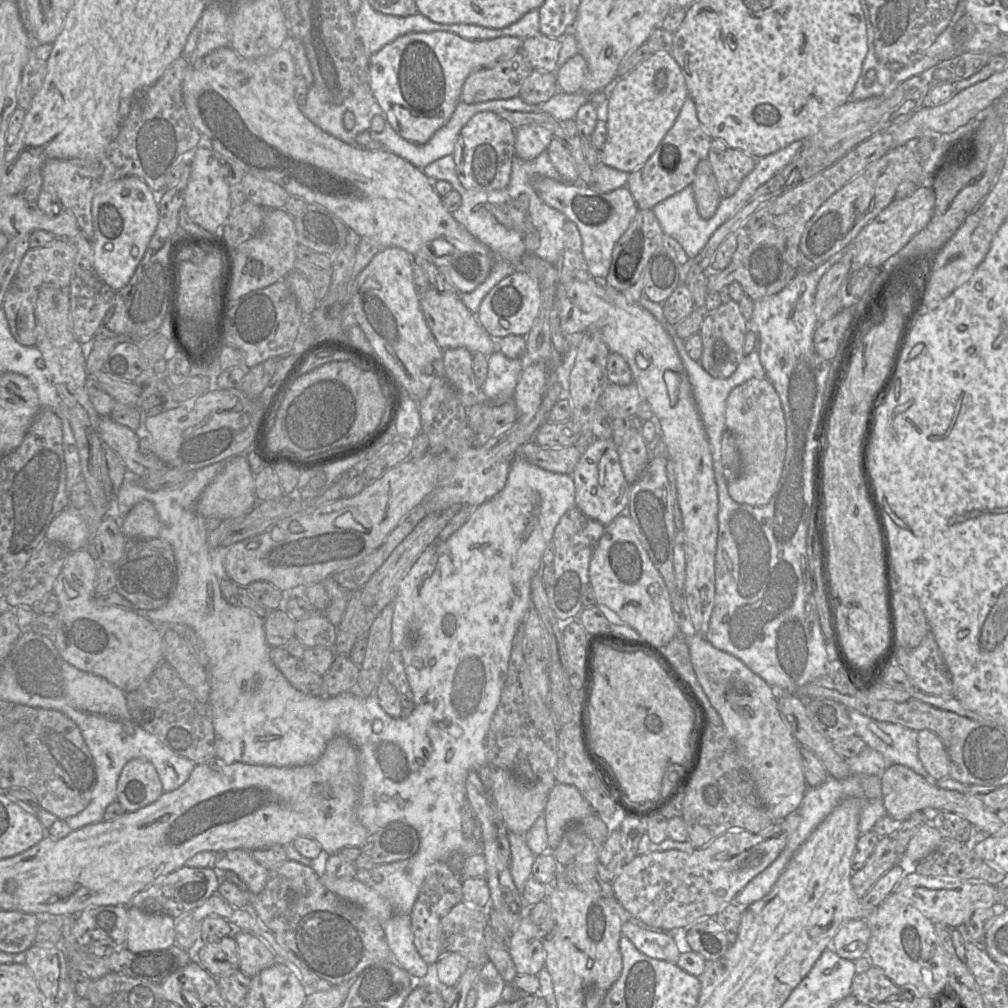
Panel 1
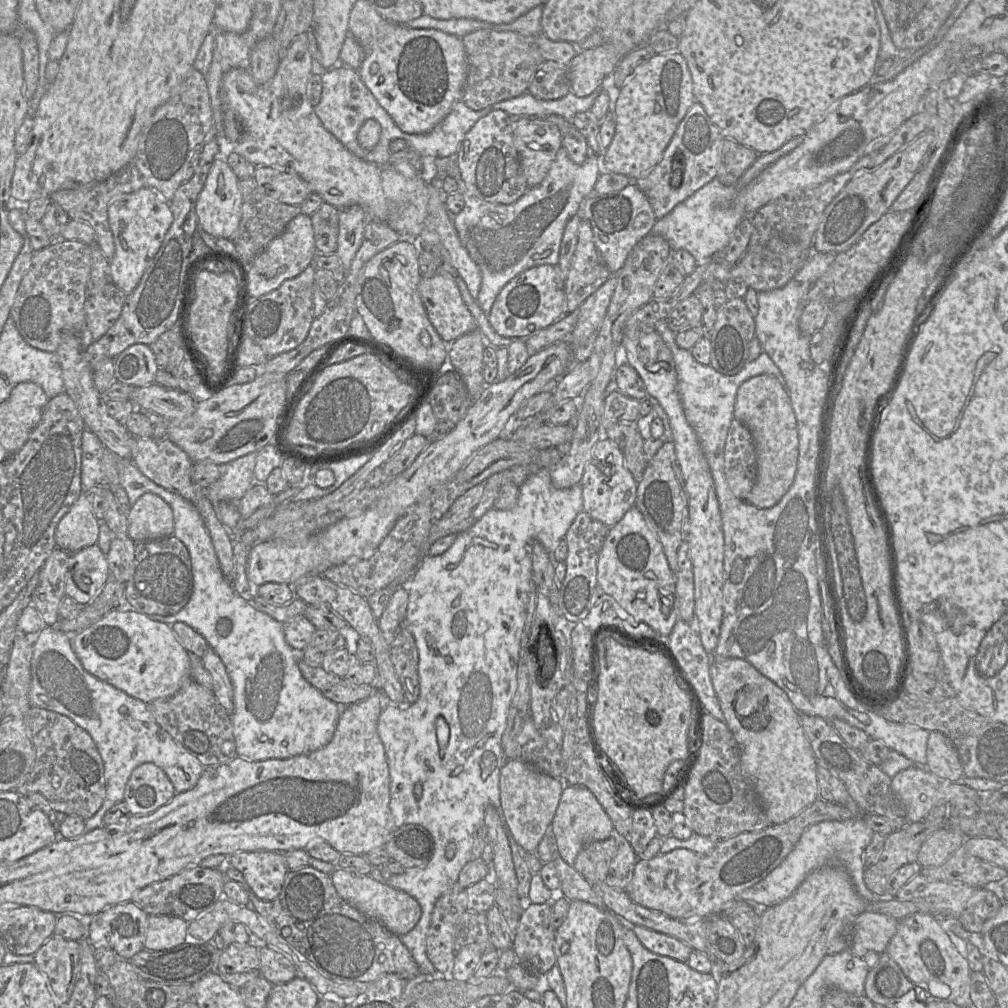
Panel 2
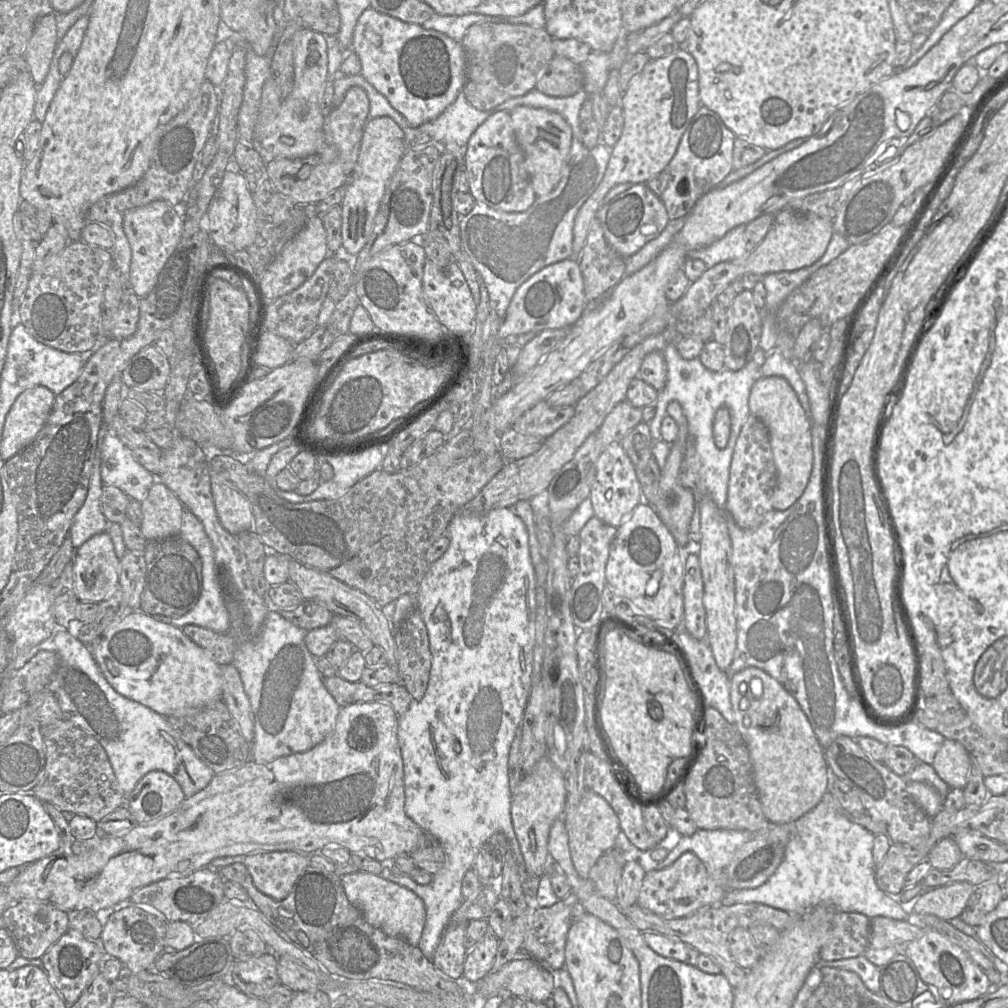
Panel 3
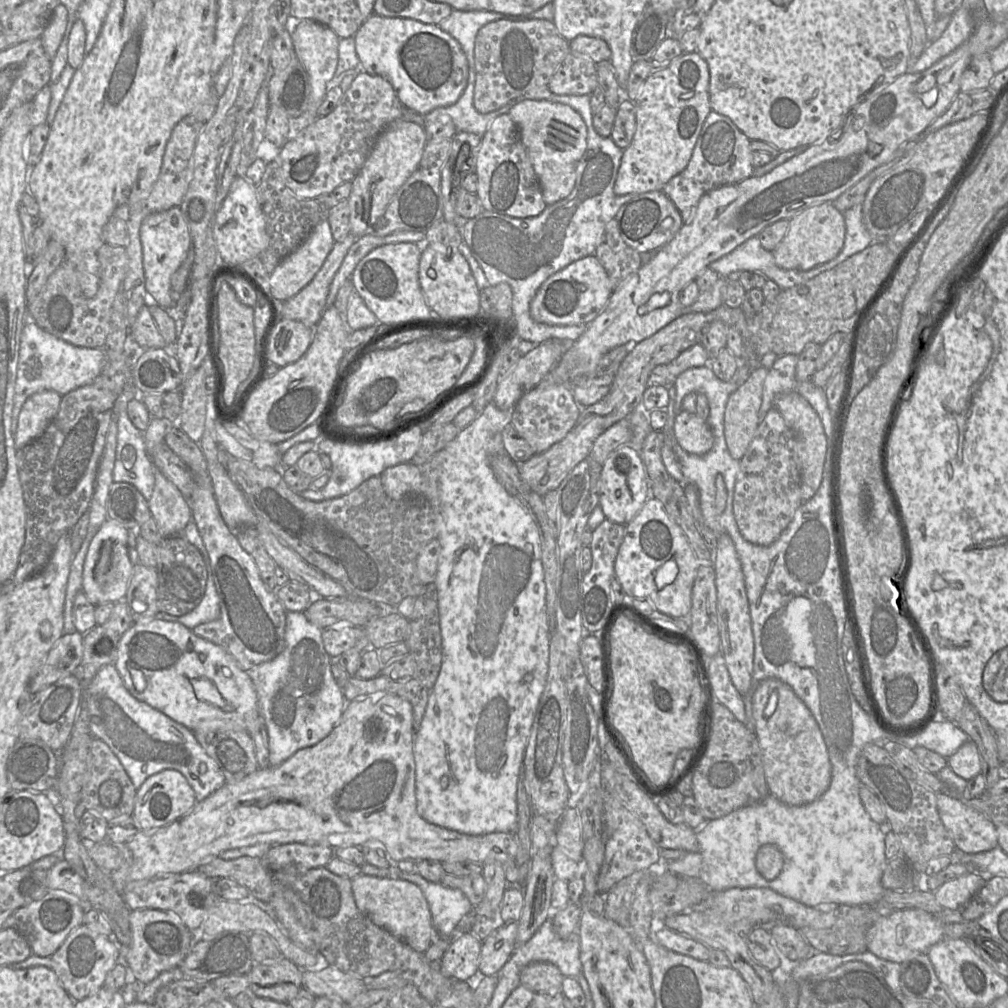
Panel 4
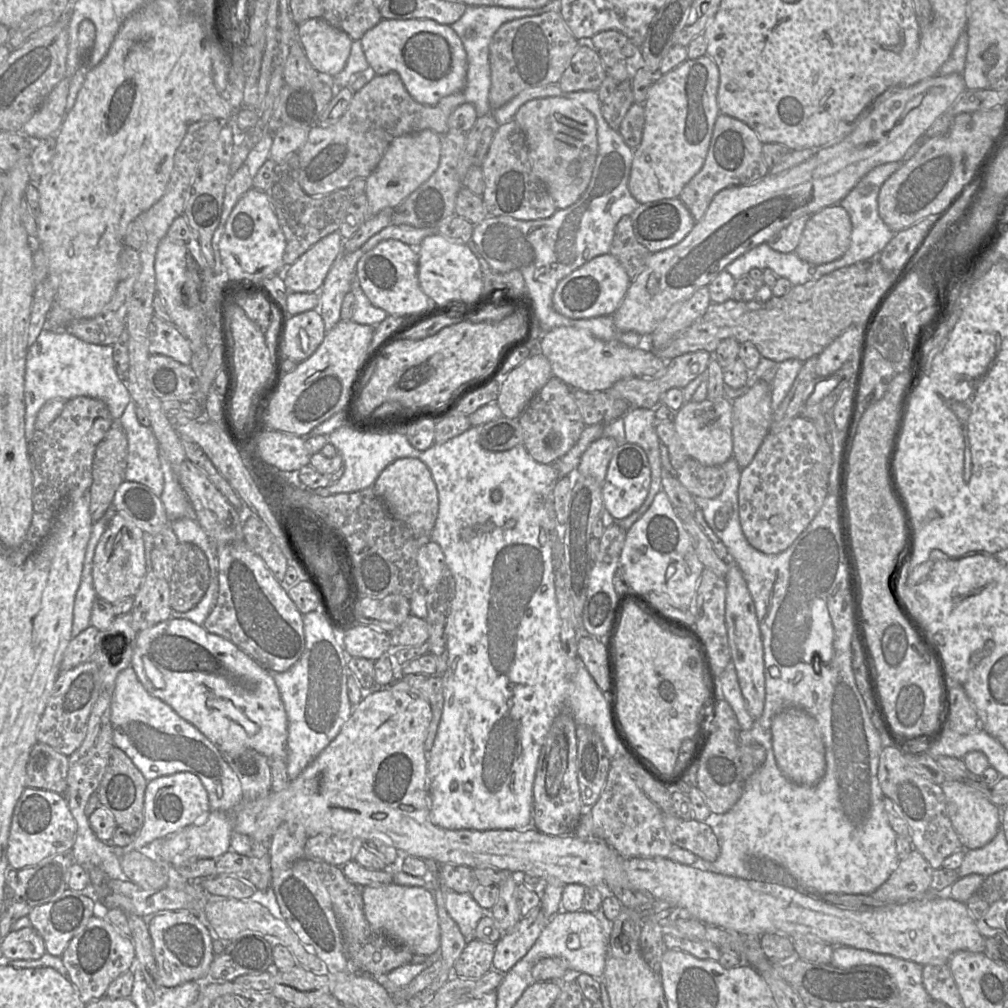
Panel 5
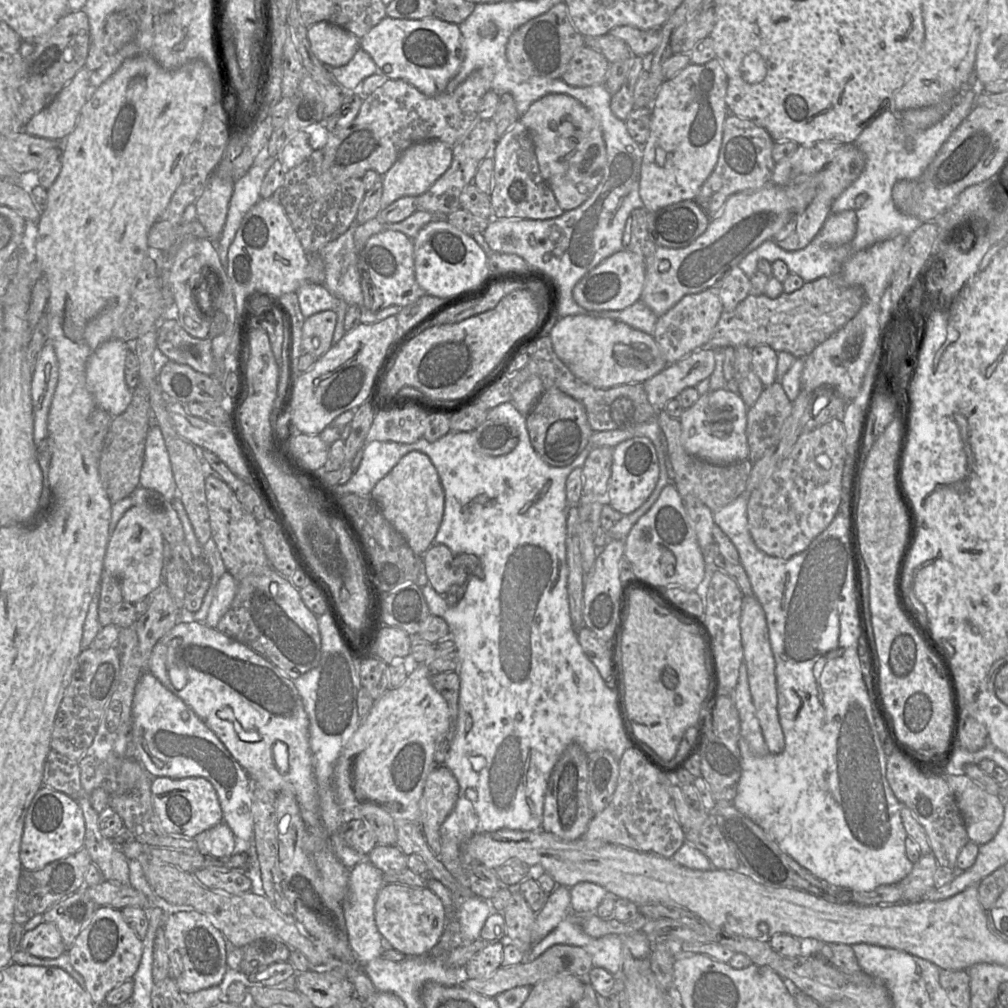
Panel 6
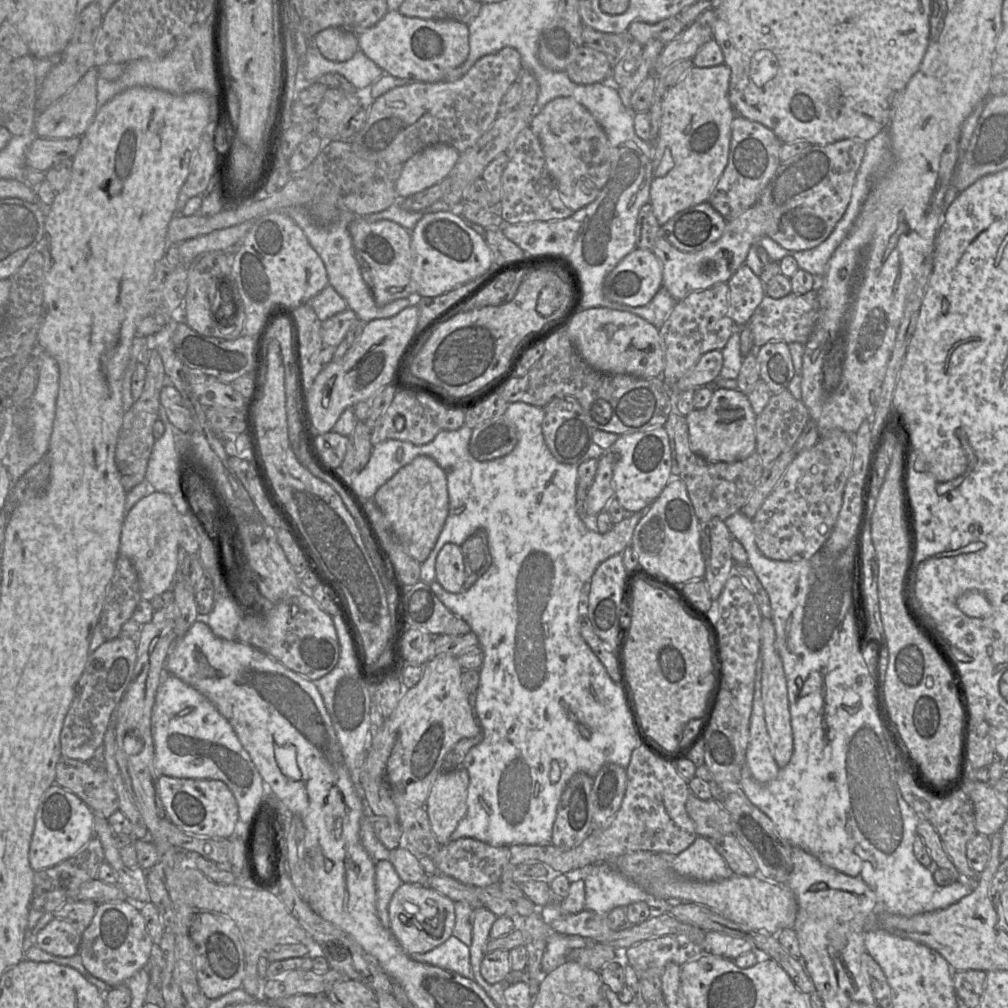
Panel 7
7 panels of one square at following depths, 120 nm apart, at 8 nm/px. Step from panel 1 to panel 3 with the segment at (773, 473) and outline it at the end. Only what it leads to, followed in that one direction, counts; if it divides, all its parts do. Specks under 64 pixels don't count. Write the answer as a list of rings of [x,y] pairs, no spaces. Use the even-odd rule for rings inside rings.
[[[781,376],[759,378],[751,388],[748,405],[751,414],[760,419],[768,430],[777,470],[777,483],[771,497],[771,503],[774,510],[784,511],[790,508],[802,496],[812,472],[814,456],[808,415],[801,406],[793,388]]]

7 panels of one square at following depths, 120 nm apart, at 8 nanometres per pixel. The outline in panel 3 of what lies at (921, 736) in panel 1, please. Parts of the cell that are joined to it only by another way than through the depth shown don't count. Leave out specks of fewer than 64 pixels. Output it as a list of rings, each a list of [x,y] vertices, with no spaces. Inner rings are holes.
[[[945,739],[931,766],[950,788],[963,789],[968,781],[971,757],[961,743]]]

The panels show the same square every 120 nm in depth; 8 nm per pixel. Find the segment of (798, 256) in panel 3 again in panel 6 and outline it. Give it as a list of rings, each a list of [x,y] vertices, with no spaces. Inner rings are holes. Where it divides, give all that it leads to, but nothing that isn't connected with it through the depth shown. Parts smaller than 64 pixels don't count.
[[[854,211],[830,213],[819,235],[829,245],[839,247],[852,241],[856,234],[857,217]]]

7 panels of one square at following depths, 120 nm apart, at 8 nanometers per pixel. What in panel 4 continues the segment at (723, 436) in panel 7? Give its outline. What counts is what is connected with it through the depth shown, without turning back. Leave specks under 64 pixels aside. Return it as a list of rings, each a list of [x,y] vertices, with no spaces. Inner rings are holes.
[[[680,410],[674,419],[674,436],[688,453],[706,454],[714,444],[714,435],[706,420],[696,413]]]

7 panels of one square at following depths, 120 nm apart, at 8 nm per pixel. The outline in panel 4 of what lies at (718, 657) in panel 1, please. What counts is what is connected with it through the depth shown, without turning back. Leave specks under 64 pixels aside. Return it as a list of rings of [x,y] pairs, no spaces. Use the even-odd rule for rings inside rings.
[[[775,678],[762,680],[752,696],[755,734],[769,793],[790,806],[810,804],[831,782],[831,763],[821,730],[794,691]]]

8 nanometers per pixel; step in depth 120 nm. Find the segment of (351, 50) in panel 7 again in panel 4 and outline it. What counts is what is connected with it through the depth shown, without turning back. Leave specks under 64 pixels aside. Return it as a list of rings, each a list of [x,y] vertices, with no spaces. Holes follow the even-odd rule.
[[[313,20],[292,21],[291,38],[297,58],[309,76],[311,87],[307,110],[298,118],[289,118],[289,140],[294,139],[300,131],[307,128],[317,117],[317,111],[326,95],[328,82],[334,77],[338,65],[338,47],[340,38],[329,27]]]

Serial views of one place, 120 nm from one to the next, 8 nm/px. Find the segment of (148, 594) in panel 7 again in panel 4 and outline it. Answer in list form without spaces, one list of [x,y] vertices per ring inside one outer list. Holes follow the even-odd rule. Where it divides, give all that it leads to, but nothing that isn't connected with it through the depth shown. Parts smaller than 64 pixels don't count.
[[[107,519],[90,542],[83,566],[82,591],[94,604],[115,603],[125,598],[132,575],[129,558],[129,530],[113,519]]]

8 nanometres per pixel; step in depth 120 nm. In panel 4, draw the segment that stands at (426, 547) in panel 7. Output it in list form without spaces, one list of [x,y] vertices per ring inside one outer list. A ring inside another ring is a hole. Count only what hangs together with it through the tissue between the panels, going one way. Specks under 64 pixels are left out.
[[[401,462],[387,468],[380,476],[385,492],[392,499],[402,500],[411,493],[421,493],[423,474],[414,463]]]

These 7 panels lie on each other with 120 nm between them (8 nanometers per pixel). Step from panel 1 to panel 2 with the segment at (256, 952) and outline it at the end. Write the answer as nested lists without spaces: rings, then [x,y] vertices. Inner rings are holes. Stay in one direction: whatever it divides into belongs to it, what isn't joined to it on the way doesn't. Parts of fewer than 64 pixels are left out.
[[[259,945],[260,975],[273,985],[284,984],[299,975],[288,956],[275,947]]]

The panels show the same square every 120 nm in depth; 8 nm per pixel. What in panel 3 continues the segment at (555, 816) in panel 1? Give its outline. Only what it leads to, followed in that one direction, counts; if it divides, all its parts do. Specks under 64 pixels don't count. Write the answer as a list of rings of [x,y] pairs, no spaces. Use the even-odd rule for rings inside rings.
[[[585,790],[576,806],[567,806],[566,801],[562,818],[568,832],[570,854],[575,870],[579,876],[588,878],[589,871],[597,860],[615,845],[616,837],[621,832],[619,819],[611,805],[601,795],[588,790]]]

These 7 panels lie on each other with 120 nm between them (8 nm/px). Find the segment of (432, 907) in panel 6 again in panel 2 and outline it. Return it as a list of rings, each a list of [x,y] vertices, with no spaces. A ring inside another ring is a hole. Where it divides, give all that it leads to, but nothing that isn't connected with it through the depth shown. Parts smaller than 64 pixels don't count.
[[[336,868],[330,877],[342,899],[398,936],[411,931],[421,917],[421,907],[415,898],[397,888],[380,883],[369,875],[361,875],[355,870]]]

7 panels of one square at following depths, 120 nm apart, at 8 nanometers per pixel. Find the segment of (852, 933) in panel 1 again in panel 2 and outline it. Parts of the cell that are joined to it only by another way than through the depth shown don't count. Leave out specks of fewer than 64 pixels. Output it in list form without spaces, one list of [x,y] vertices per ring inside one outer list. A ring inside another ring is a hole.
[[[865,911],[853,919],[853,938],[849,951],[863,958],[869,953],[882,954],[897,932],[899,921],[874,911]]]

